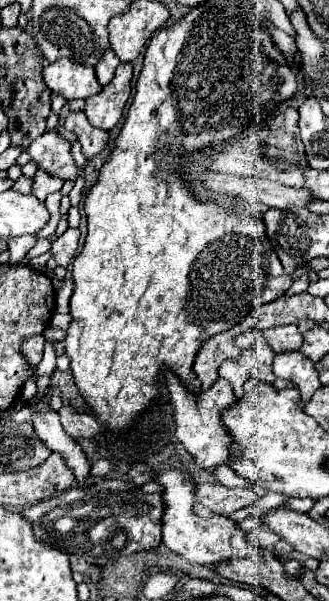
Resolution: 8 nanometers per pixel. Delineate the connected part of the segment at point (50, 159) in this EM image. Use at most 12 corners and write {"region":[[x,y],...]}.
{"region":[[44,131],[28,153],[38,169],[72,181],[78,177],[70,143]]}

